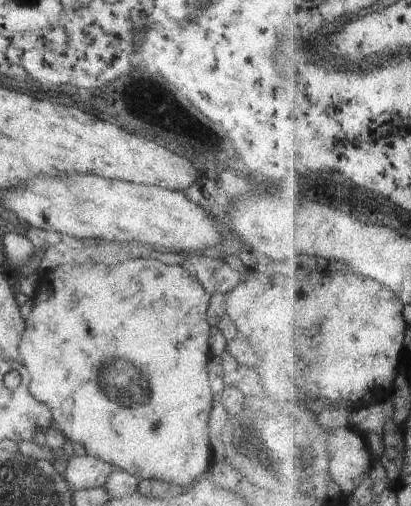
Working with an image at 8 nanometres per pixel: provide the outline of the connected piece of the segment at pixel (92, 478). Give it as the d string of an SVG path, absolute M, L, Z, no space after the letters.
M71 457L66 459L66 469L61 471L66 483L74 490L100 488L110 477L112 465L98 457Z

